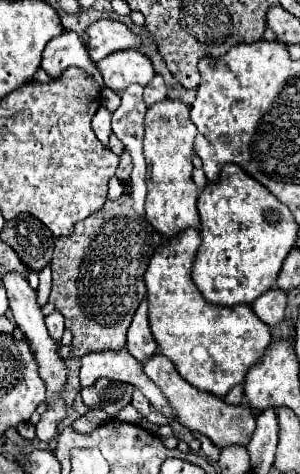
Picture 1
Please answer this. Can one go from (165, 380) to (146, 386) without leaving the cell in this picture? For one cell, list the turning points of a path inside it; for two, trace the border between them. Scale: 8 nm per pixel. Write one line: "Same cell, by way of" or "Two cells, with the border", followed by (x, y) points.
Two cells, with the border (143, 364), (145, 375), (167, 396), (169, 403), (177, 412), (178, 420)

